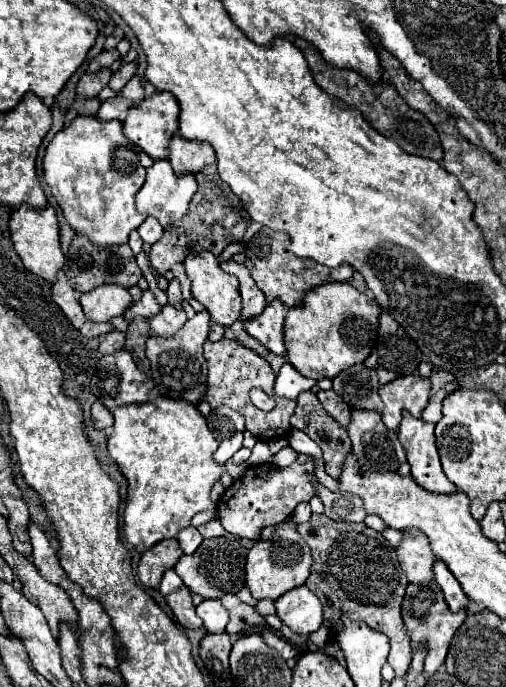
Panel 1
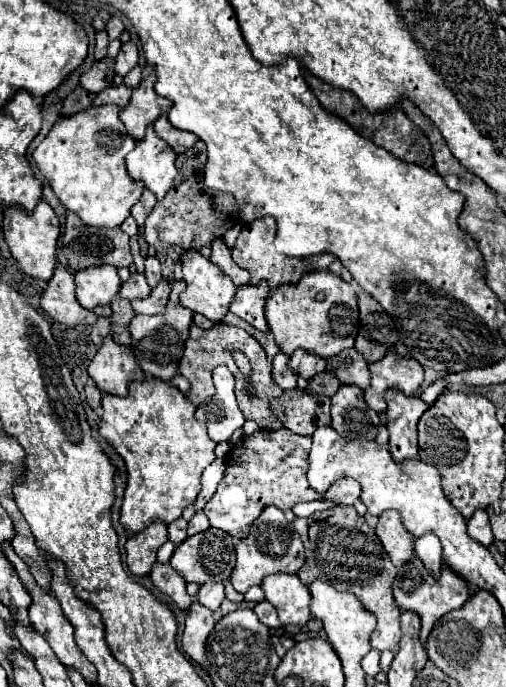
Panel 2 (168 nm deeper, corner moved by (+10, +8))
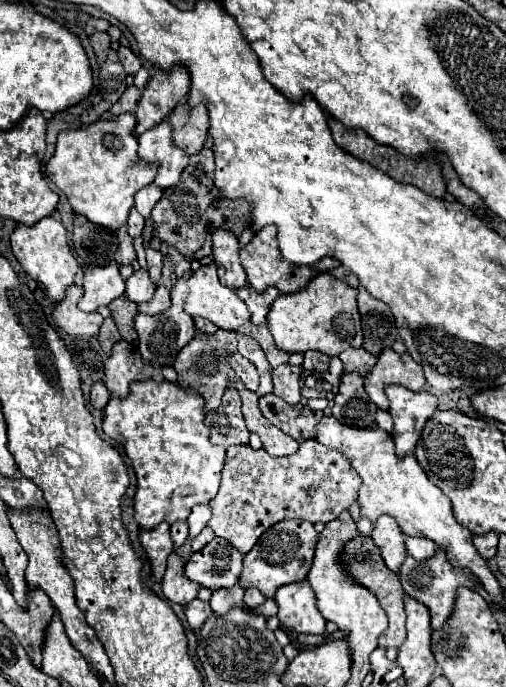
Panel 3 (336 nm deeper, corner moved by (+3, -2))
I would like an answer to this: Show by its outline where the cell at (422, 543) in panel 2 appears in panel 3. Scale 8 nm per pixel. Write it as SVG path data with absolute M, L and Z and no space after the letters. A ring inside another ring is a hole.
M407 538L405 548L407 548L407 554L411 554L413 558L425 560L425 558L431 558L435 554L437 544L429 542L427 538Z

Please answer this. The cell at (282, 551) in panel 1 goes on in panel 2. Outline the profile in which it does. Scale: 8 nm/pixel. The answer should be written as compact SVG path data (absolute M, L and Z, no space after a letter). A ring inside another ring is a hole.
M268 506L254 520L248 538L244 538L236 546L236 556L238 558L236 558L236 566L232 570L230 582L238 592L244 594L250 586L260 584L268 574L274 574L274 572L296 574L300 570L300 566L304 564L304 544L302 544L298 532L292 528L292 522L286 520L284 512L276 506Z

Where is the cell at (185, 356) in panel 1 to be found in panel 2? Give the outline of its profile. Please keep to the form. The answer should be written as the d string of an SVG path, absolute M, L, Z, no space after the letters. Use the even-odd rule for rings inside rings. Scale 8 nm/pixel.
M176 280L172 284L168 308L166 308L164 314L156 314L156 316L142 316L142 314L138 314L130 322L132 348L134 348L134 354L136 354L136 360L138 360L138 364L144 370L146 376L170 382L178 374L178 366L180 366L180 360L184 356L184 344L188 340L192 314L194 314L192 310L188 310L188 308L184 308L180 304L180 292L184 288L186 288L184 280Z

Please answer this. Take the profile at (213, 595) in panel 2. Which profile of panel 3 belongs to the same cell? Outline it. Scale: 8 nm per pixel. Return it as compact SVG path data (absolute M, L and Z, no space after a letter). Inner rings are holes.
M235 584L233 588L221 588L213 592L209 604L213 612L219 616L219 614L225 614L225 610L229 610L233 602L243 602L243 594L245 594L245 588L241 588L239 584Z

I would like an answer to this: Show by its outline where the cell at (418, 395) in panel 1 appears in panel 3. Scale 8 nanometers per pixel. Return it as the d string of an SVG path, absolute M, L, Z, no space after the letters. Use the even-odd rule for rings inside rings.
M391 348L381 350L377 364L369 372L369 376L365 376L365 390L381 410L389 408L383 390L387 384L399 384L409 390L421 390L425 386L421 364L417 364L407 352L397 354Z

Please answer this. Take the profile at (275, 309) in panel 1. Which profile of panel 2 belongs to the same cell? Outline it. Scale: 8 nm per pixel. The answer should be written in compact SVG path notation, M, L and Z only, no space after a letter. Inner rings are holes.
M262 280L258 286L242 286L236 290L236 296L230 304L230 312L252 324L260 332L270 332L268 322L264 316L264 304L270 294L270 286Z

